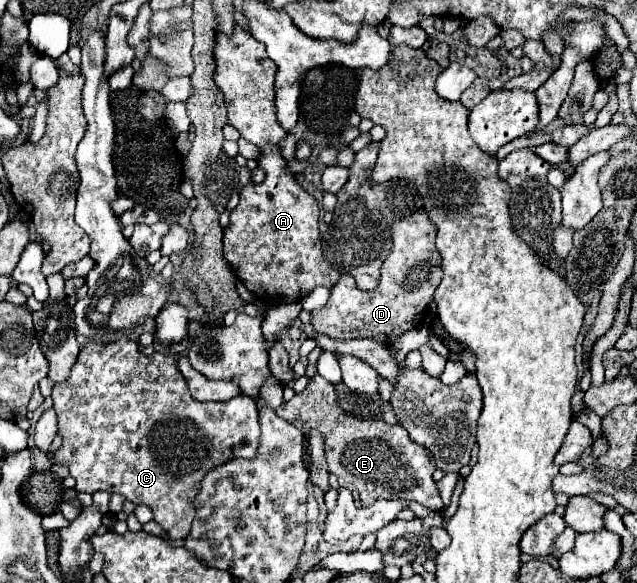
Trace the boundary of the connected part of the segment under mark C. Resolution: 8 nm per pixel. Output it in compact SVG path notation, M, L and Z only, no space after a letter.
M122 336L110 342L88 342L80 348L70 376L54 384L52 400L58 414L62 446L54 454L56 464L64 464L76 480L78 492L110 490L122 494L132 504L146 504L154 512L154 520L174 538L184 538L190 532L194 508L190 502L198 494L200 480L206 470L230 458L254 458L260 446L260 428L256 404L250 396L236 396L228 402L198 402L190 396L182 378L176 356L172 354L142 354L130 338Z

